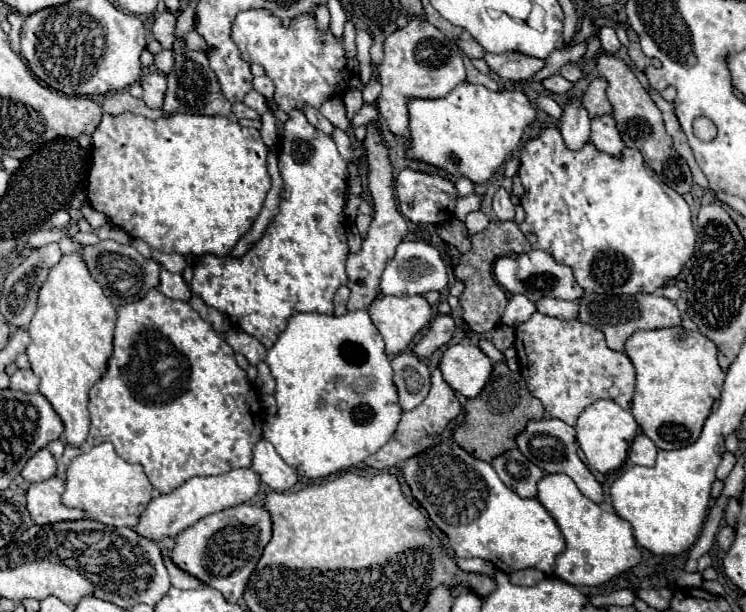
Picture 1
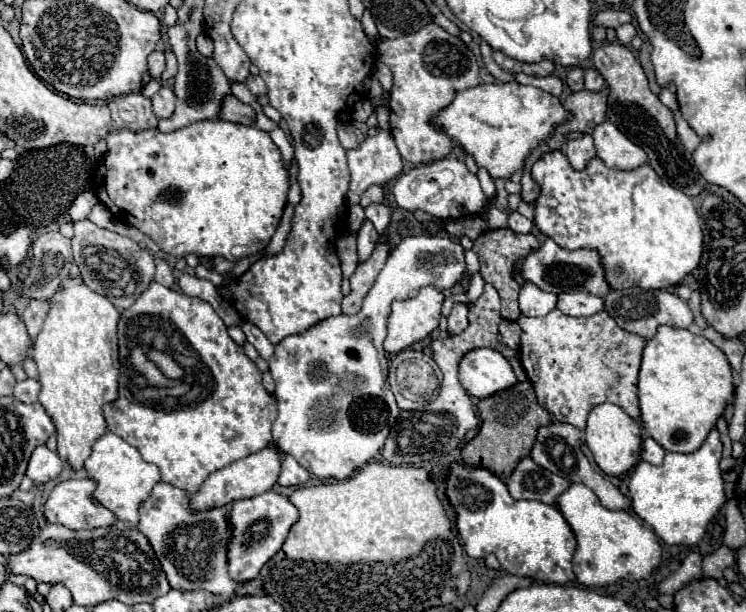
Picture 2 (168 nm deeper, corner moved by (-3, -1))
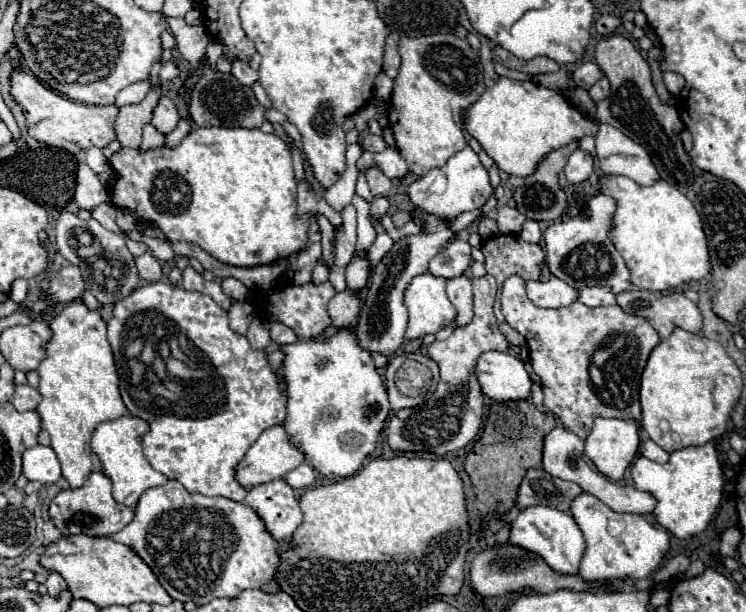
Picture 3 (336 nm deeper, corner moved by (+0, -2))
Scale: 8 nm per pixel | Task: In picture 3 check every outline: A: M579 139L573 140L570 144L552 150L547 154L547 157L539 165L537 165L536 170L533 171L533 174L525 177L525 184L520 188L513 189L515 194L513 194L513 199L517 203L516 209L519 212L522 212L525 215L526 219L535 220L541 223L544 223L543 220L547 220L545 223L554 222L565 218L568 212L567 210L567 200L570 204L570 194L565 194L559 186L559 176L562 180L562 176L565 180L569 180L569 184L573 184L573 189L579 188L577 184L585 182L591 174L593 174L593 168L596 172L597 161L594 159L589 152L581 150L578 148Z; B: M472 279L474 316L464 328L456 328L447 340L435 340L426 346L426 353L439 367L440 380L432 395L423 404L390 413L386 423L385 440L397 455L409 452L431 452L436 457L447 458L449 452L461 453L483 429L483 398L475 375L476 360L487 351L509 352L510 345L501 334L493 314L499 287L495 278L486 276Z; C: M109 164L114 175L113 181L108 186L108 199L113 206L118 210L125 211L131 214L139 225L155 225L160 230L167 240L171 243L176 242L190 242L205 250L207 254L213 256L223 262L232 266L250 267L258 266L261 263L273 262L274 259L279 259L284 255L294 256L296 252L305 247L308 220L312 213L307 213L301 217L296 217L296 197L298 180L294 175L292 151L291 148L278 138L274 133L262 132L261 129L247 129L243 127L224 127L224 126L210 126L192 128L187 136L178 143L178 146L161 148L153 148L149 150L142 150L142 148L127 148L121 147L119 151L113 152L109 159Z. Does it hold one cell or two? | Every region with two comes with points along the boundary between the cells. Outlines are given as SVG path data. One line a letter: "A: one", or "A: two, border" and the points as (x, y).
A: two, border (577, 146), (568, 155), (561, 170), (562, 175)
B: one
C: one

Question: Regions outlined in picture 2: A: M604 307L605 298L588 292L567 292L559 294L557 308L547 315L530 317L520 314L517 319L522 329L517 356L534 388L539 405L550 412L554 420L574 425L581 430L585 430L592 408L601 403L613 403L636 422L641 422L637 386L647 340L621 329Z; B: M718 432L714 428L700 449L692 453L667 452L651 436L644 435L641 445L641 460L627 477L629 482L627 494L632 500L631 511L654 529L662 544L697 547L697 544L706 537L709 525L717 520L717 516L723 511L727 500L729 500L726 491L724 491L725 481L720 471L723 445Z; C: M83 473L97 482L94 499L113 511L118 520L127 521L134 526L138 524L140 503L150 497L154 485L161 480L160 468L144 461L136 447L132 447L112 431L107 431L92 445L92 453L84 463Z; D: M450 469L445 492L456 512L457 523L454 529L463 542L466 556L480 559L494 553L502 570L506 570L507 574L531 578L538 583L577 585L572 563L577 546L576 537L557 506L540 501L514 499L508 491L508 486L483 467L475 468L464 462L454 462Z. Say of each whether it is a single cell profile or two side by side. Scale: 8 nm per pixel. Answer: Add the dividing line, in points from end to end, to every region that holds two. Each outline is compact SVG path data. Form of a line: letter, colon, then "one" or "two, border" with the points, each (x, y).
A: two, border (557, 307), (561, 312), (574, 316), (588, 316), (603, 310)
B: two, border (666, 451), (660, 464), (656, 465), (647, 460), (641, 460)
C: one
D: one

